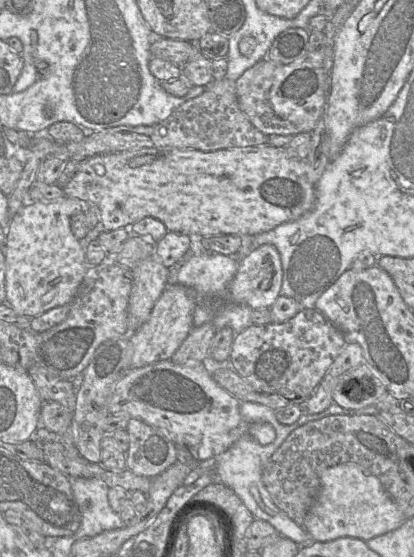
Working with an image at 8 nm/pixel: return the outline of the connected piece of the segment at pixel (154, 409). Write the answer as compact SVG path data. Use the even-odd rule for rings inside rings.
M164 360L130 369L115 385L109 399L108 410L110 414L127 412L131 418L158 428L175 445L186 446L198 462L218 457L248 433L262 446L271 444L276 437L274 427L267 422L249 425L241 416L239 400L216 383L208 365L196 360L189 360L182 365Z

